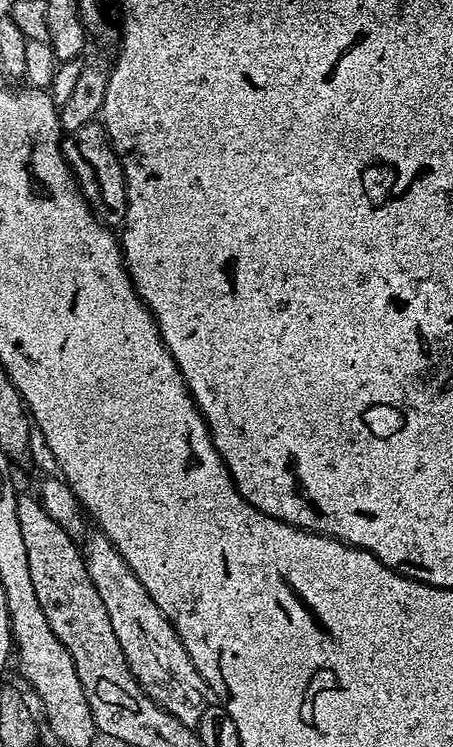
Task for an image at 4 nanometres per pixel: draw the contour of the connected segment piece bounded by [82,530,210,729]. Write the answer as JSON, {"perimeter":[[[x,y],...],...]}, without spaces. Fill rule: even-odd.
{"perimeter":[[[93,531],[84,541],[82,551],[90,578],[98,594],[102,594],[102,602],[106,602],[106,614],[110,614],[110,626],[114,626],[118,646],[122,646],[122,654],[126,654],[126,662],[140,688],[159,708],[174,714],[186,727],[195,729],[202,710],[210,703],[208,683],[198,674],[194,662],[190,662],[190,654],[182,646],[174,626],[166,614],[158,610],[154,598],[146,594],[146,586],[138,582],[134,570],[126,566],[122,554],[118,554],[103,532]]]}

